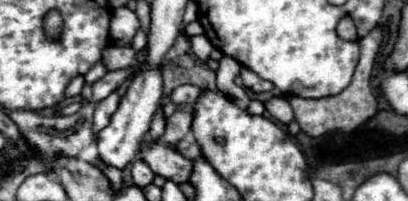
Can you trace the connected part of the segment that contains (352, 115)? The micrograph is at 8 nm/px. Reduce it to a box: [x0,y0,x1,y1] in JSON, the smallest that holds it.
[283,26,383,138]

